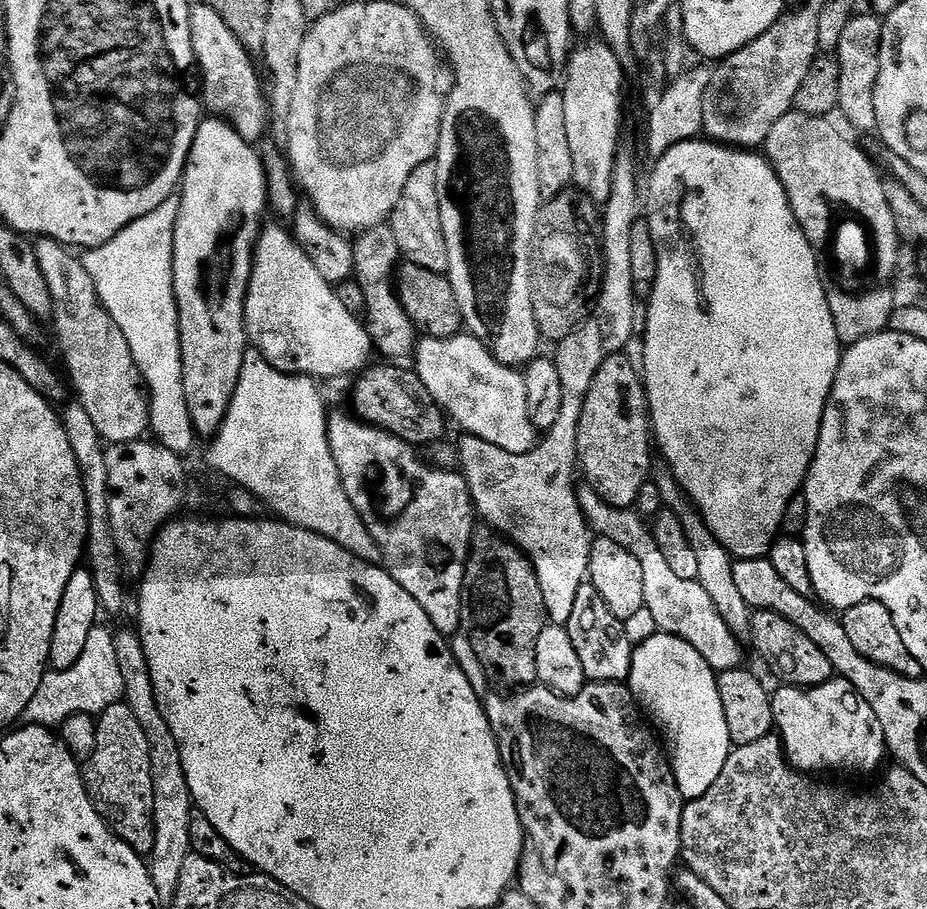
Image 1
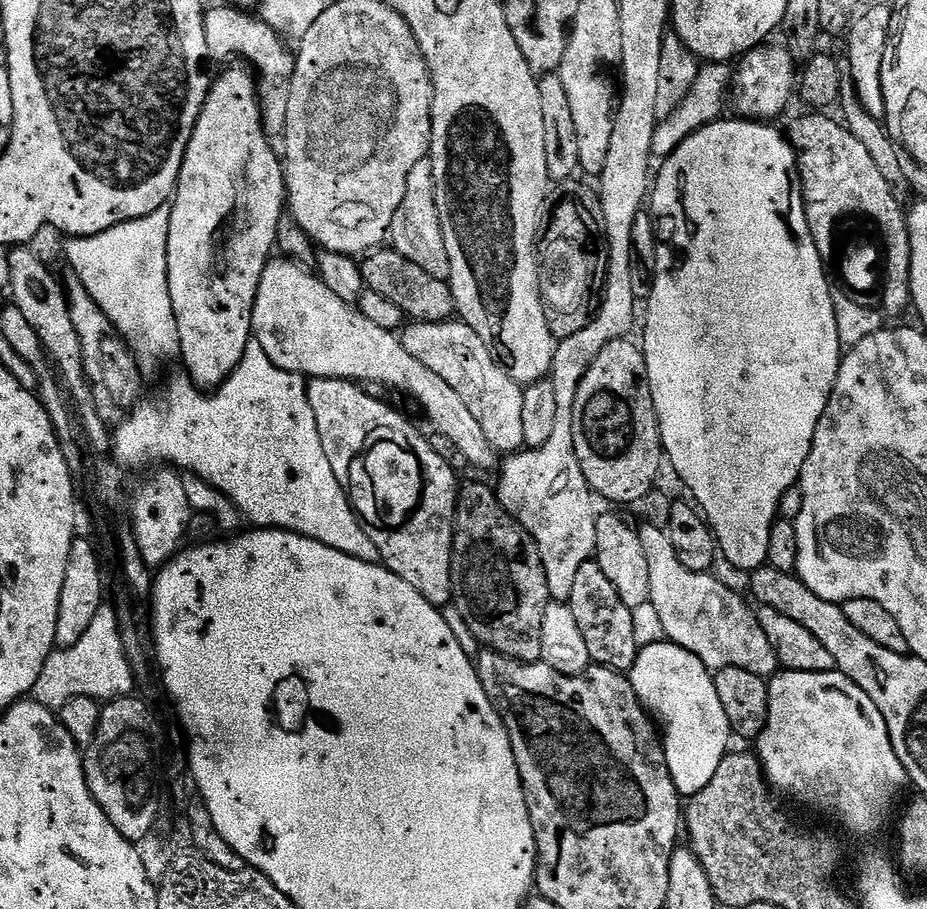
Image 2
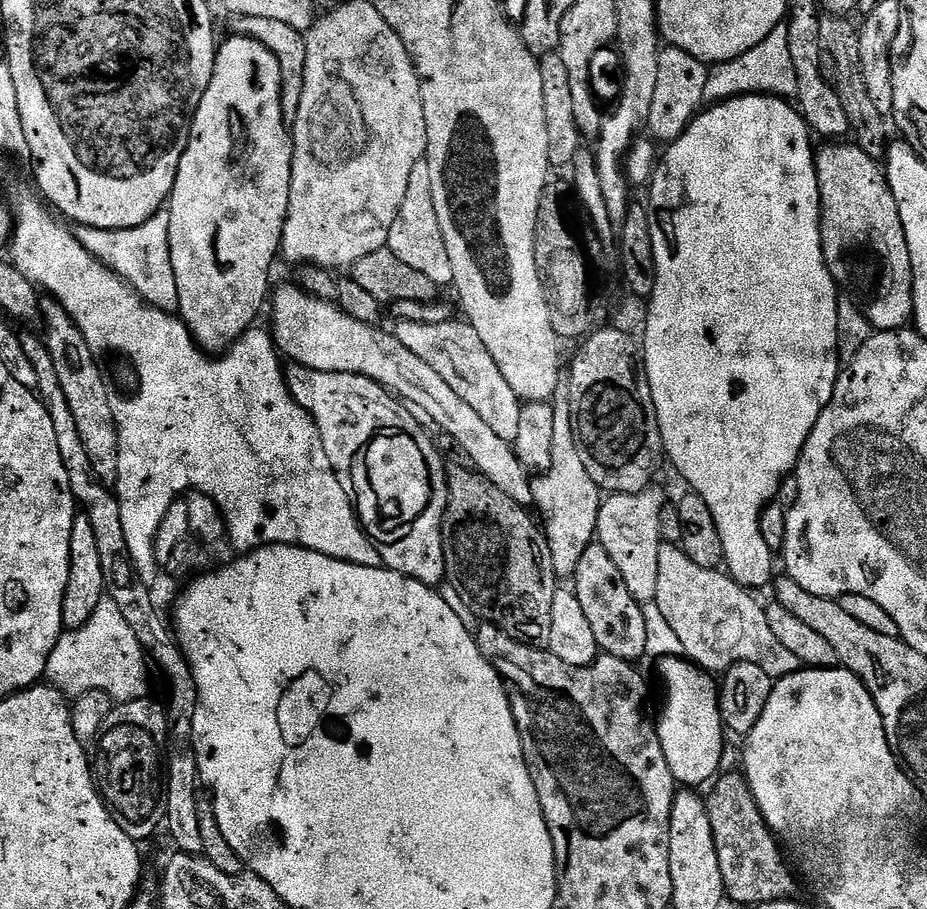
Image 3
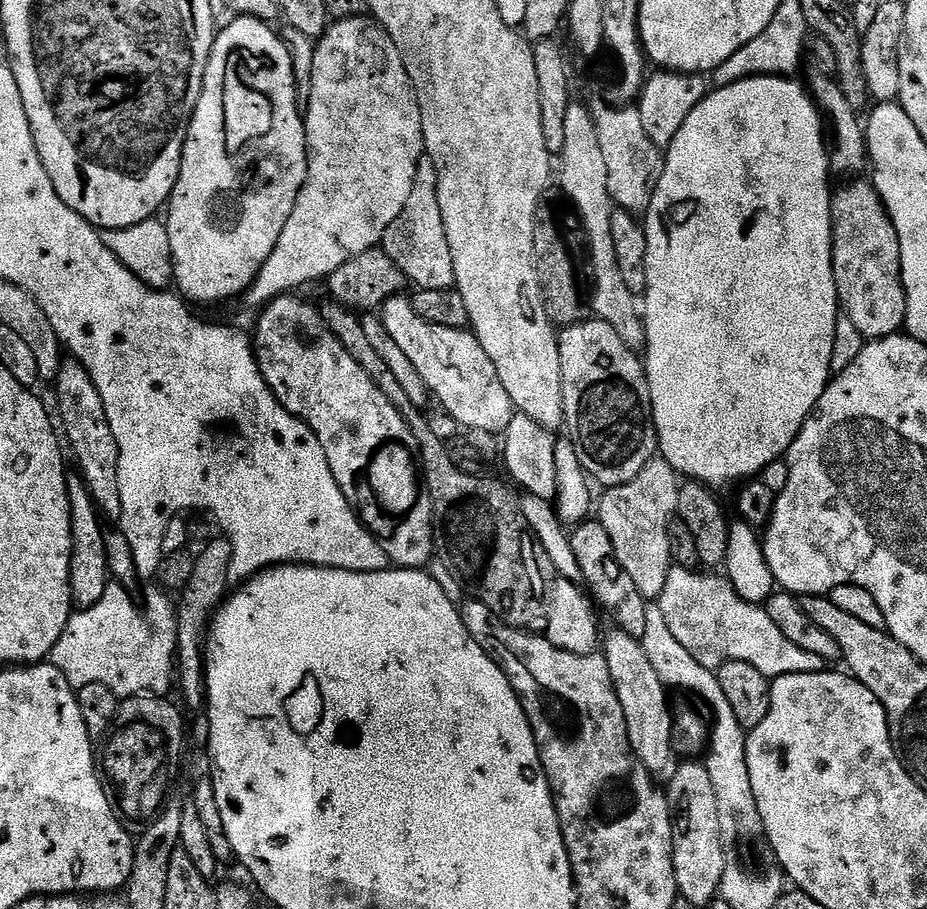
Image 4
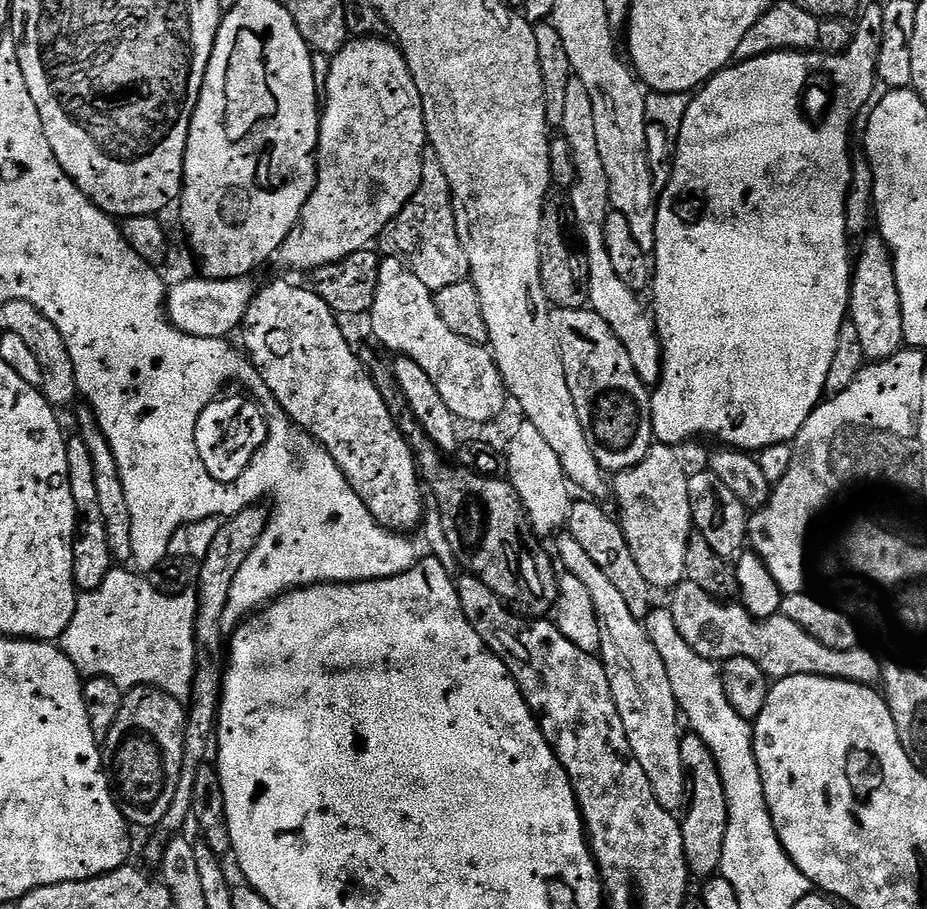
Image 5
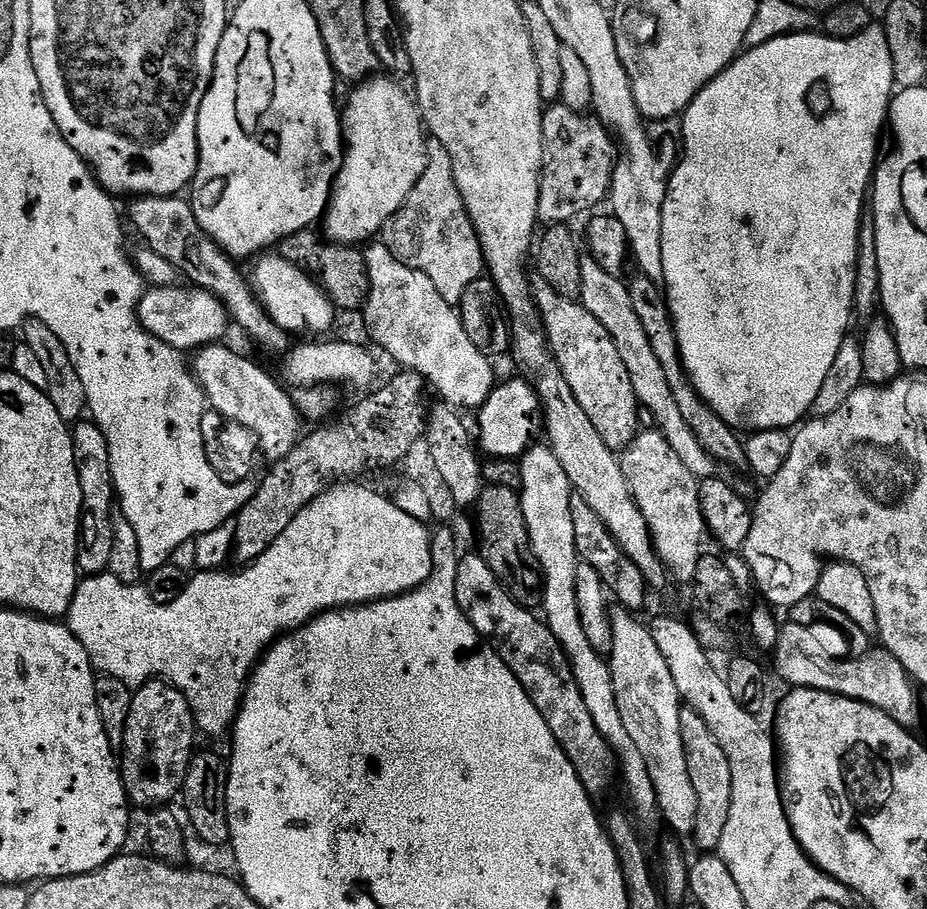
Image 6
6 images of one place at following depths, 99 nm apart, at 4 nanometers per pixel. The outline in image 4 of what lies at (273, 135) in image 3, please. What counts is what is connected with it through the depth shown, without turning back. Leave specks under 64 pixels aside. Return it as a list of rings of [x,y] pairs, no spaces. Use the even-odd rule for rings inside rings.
[[[236,16],[228,25],[221,27],[216,33],[216,41],[206,66],[202,94],[198,98],[198,106],[194,118],[190,122],[188,137],[184,143],[180,177],[172,191],[172,199],[166,205],[166,223],[170,234],[170,250],[174,266],[174,284],[179,295],[185,301],[196,304],[216,304],[219,300],[232,300],[243,297],[262,270],[266,258],[274,254],[274,246],[278,246],[278,238],[282,238],[282,230],[286,230],[286,222],[290,222],[290,214],[294,214],[294,206],[298,202],[298,194],[306,182],[308,169],[308,147],[306,146],[306,130],[304,129],[304,112],[302,96],[298,91],[294,62],[279,31],[272,29],[271,23],[257,20],[254,16]]]

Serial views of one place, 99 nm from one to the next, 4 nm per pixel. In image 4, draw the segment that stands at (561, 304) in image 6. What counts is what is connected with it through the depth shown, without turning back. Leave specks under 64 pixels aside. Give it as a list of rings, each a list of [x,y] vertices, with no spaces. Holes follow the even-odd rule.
[[[589,318],[581,322],[581,324],[567,325],[559,333],[560,342],[560,365],[562,366],[562,402],[564,403],[564,424],[568,428],[567,435],[570,437],[572,445],[576,448],[578,458],[582,462],[584,471],[588,473],[593,481],[596,480],[603,486],[608,488],[617,488],[620,484],[630,482],[634,478],[638,478],[638,474],[642,471],[651,460],[657,455],[658,445],[656,442],[656,427],[652,421],[652,399],[650,398],[650,386],[648,385],[648,374],[646,364],[637,353],[632,352],[626,346],[626,342],[622,342],[622,338],[618,338],[614,326],[610,326],[606,322],[595,318]]]

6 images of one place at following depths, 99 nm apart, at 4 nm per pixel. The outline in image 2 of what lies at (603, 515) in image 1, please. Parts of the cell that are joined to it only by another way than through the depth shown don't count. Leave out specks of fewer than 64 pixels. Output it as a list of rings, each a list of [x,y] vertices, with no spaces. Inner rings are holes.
[[[641,523],[638,528],[640,534],[640,541],[642,542],[642,550],[646,550],[646,566],[650,566],[650,594],[648,595],[649,601],[652,602],[655,610],[658,610],[658,616],[661,619],[662,626],[664,627],[664,636],[667,637],[671,643],[684,648],[690,654],[698,657],[709,670],[719,670],[721,668],[741,668],[742,670],[750,670],[755,676],[763,676],[771,678],[776,675],[778,669],[781,667],[780,659],[776,656],[774,646],[766,638],[766,634],[762,630],[762,626],[757,624],[753,609],[748,609],[749,601],[739,596],[732,588],[727,588],[720,580],[715,580],[712,574],[708,572],[695,572],[686,566],[682,566],[682,562],[678,558],[674,546],[670,542],[667,531],[661,526],[650,525],[648,523]]]

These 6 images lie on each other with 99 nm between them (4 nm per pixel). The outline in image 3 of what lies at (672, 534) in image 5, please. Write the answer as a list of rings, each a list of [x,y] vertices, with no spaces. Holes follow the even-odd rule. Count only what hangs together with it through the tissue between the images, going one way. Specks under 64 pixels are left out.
[[[657,486],[643,488],[641,492],[634,494],[608,494],[603,497],[598,522],[596,523],[595,539],[606,550],[614,566],[618,568],[618,574],[622,576],[622,582],[626,590],[630,592],[634,599],[641,605],[655,601],[656,591],[658,590],[658,554],[662,543],[658,530],[658,518],[666,503],[664,492]]]

